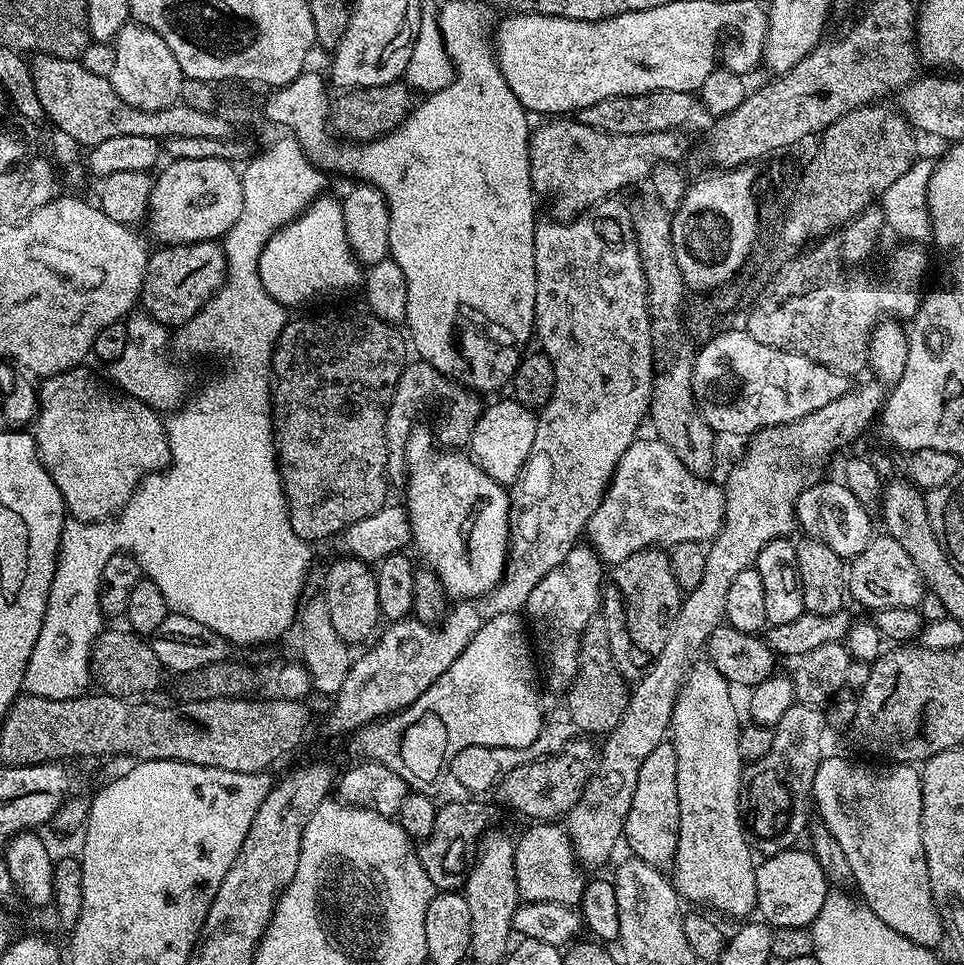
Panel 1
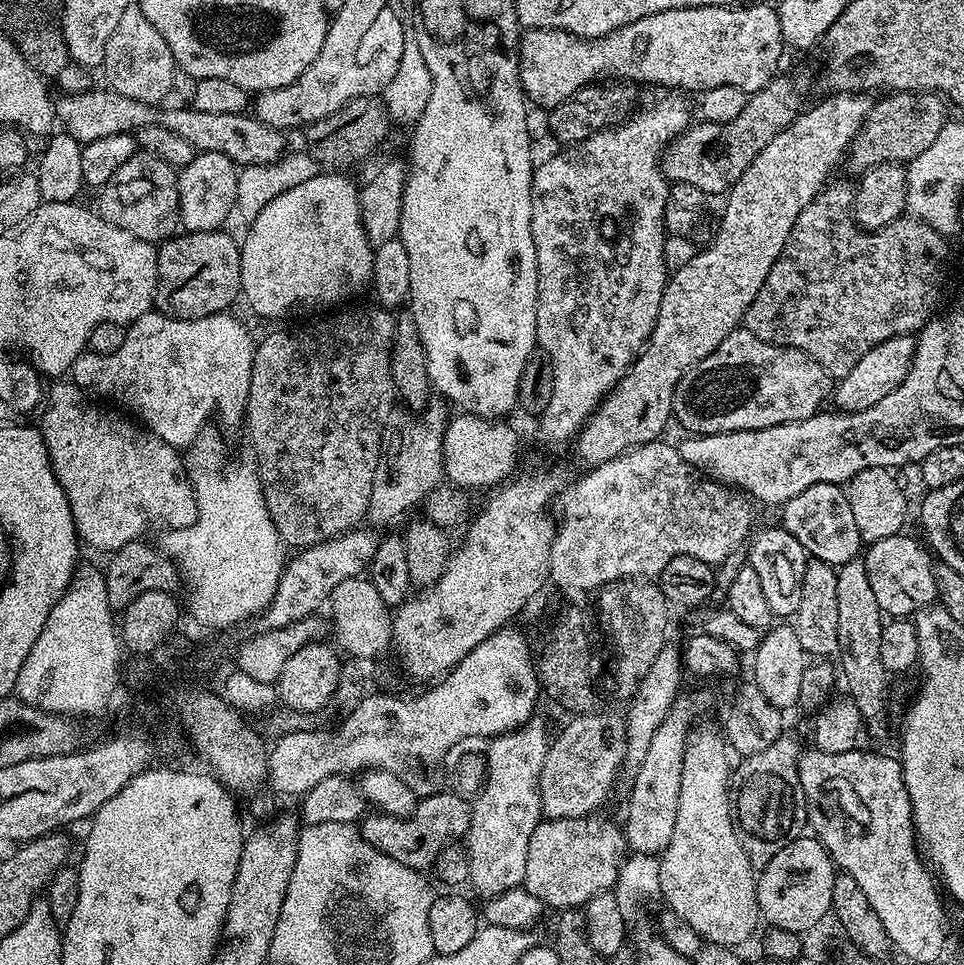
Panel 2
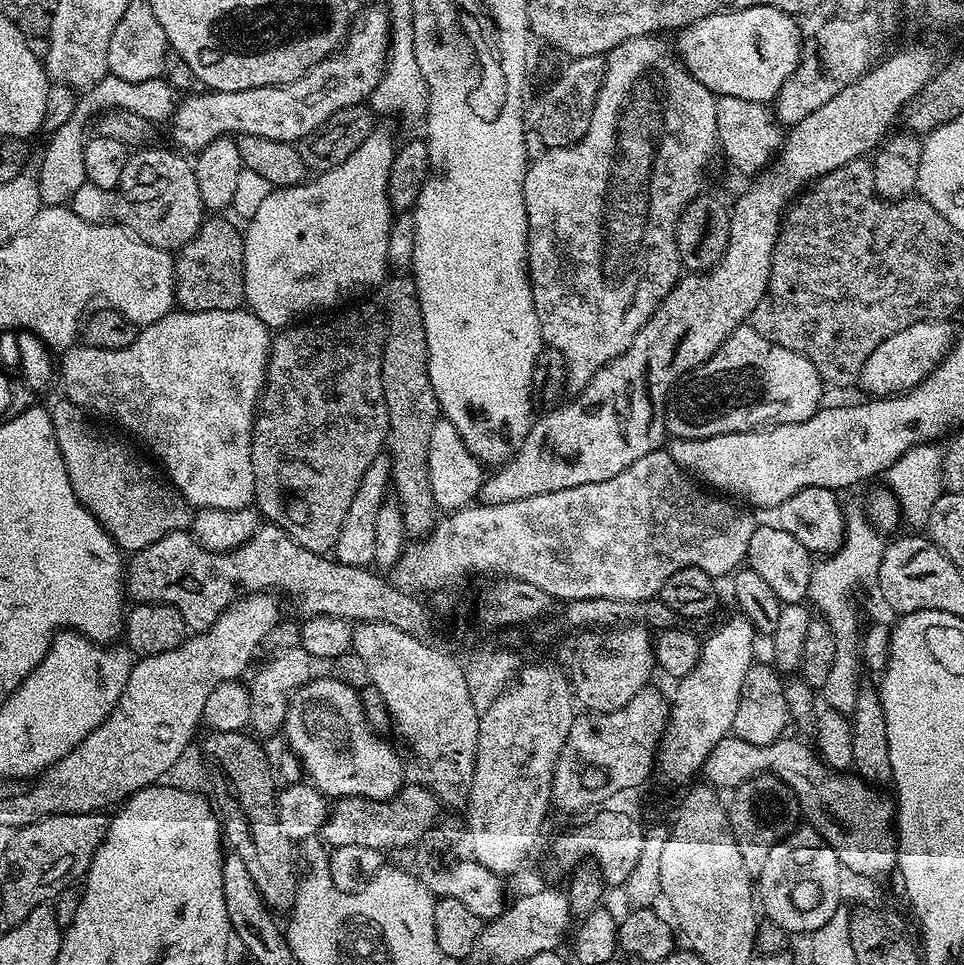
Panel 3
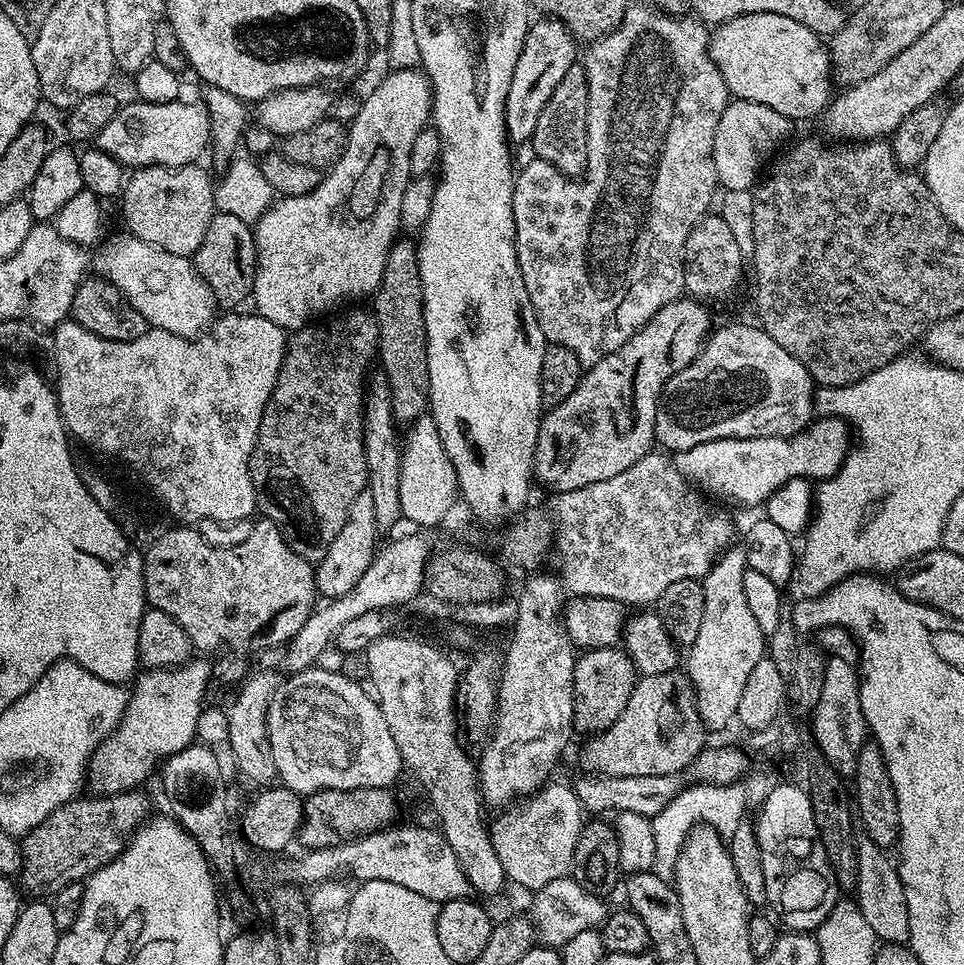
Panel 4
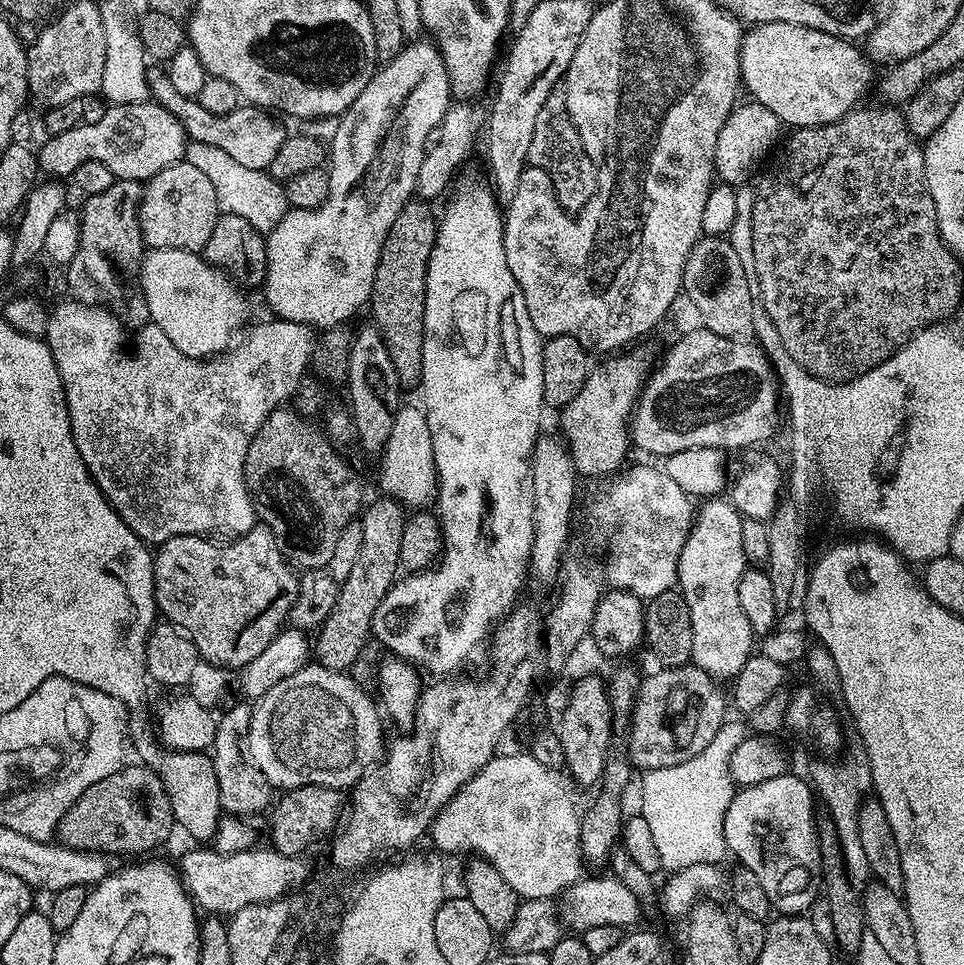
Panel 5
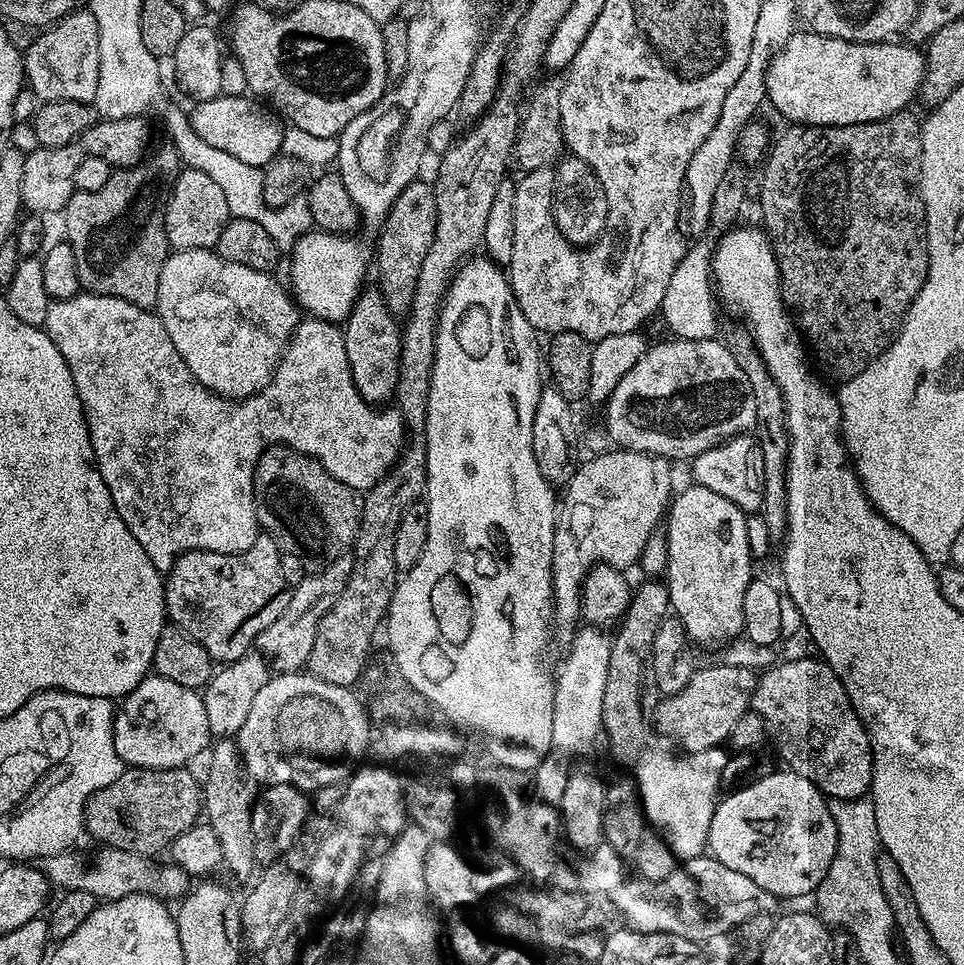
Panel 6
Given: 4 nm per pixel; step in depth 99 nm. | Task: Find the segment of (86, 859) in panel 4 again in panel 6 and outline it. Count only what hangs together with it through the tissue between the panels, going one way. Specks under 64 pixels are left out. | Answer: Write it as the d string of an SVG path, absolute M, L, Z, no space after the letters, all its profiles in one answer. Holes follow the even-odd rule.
M125 767L124 772L110 786L98 790L84 807L84 826L87 835L101 840L101 845L133 852L139 856L155 857L155 852L168 850L184 831L190 830L202 816L202 784L194 773L183 768L133 768Z

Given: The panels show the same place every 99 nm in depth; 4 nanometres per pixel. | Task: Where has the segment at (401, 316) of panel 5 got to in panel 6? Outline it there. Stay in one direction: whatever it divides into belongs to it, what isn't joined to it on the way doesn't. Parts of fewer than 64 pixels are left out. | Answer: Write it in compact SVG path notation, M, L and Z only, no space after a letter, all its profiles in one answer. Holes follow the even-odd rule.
M417 178L398 194L398 198L388 211L388 216L378 229L380 237L374 244L374 276L378 281L380 292L384 296L384 305L393 314L409 309L412 296L416 292L418 274L422 270L422 261L426 258L426 250L430 250L430 242L434 242L436 229L436 189L424 178Z

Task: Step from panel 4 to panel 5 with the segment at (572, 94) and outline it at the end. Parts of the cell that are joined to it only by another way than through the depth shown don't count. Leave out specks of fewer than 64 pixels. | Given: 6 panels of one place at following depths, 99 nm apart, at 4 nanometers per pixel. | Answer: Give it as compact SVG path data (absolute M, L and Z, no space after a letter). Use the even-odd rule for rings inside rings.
M554 90L550 98L542 102L542 110L538 110L538 118L534 122L534 138L530 141L528 151L528 163L548 175L558 202L567 212L575 214L582 211L590 202L590 198L594 198L596 163L589 158L582 146L582 138L566 110L563 91Z

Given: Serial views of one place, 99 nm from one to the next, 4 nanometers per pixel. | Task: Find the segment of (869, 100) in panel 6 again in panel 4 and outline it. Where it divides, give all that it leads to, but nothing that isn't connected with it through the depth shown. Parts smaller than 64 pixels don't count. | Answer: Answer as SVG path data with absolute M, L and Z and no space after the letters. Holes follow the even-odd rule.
M742 14L738 18L725 20L711 33L708 42L708 53L718 66L722 78L726 82L729 93L735 99L758 102L762 106L770 106L770 110L778 110L786 119L799 122L811 116L819 117L828 107L834 92L828 89L830 84L830 52L817 33L811 32L802 22L794 22L794 18L786 18L786 14Z

